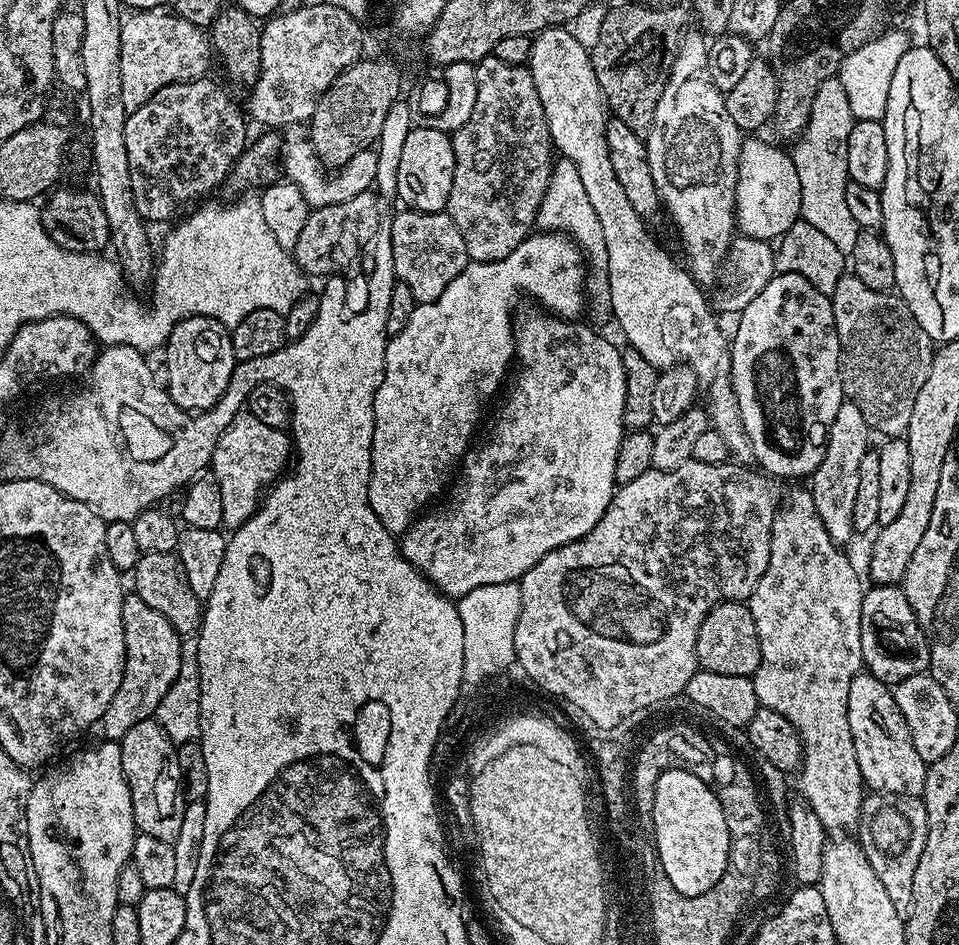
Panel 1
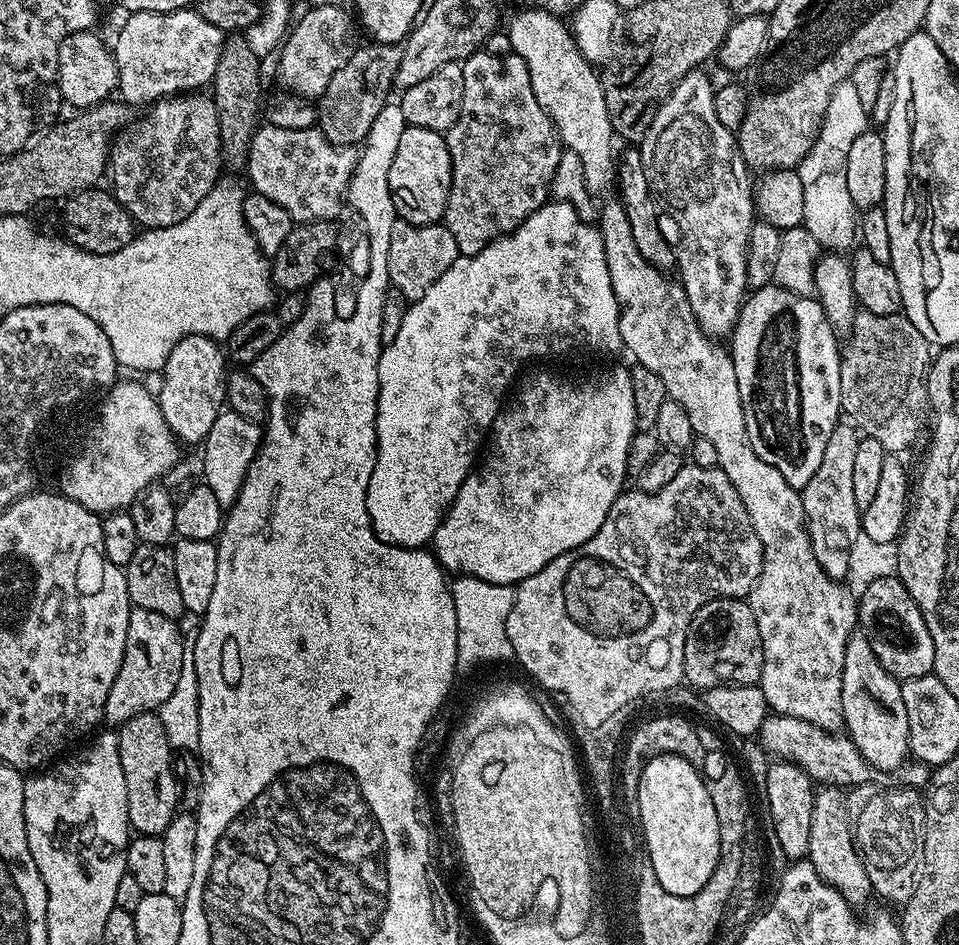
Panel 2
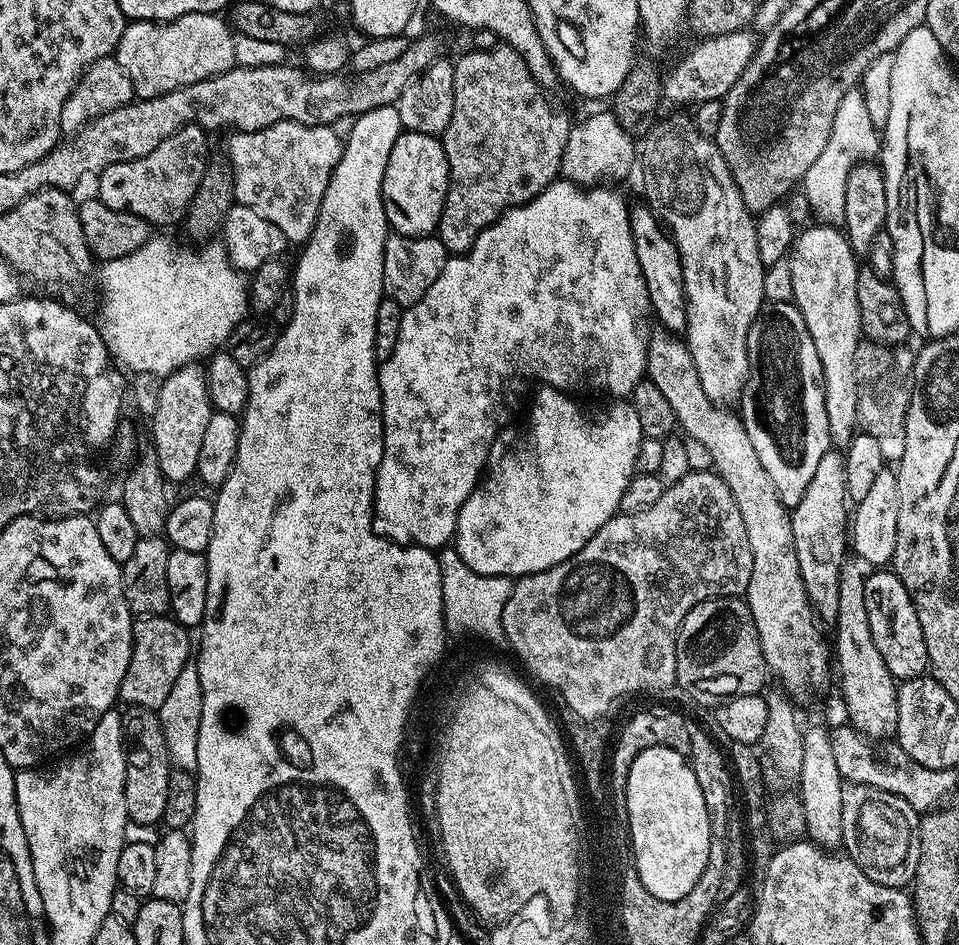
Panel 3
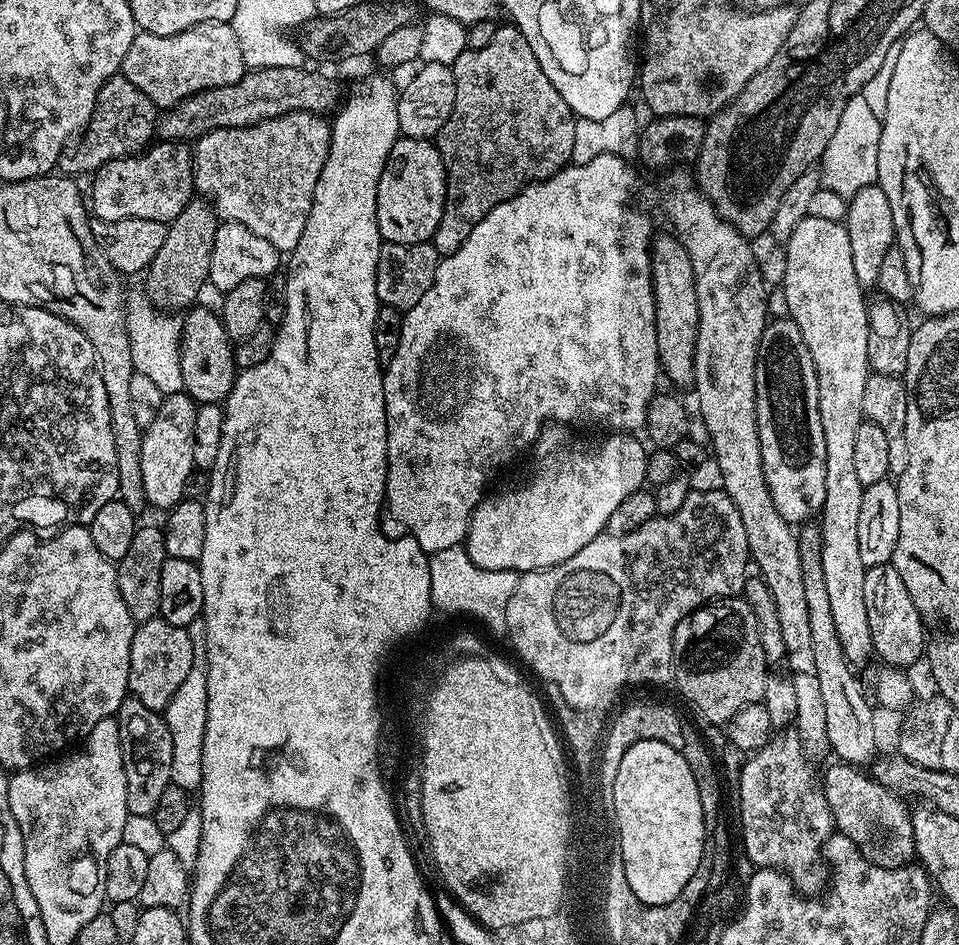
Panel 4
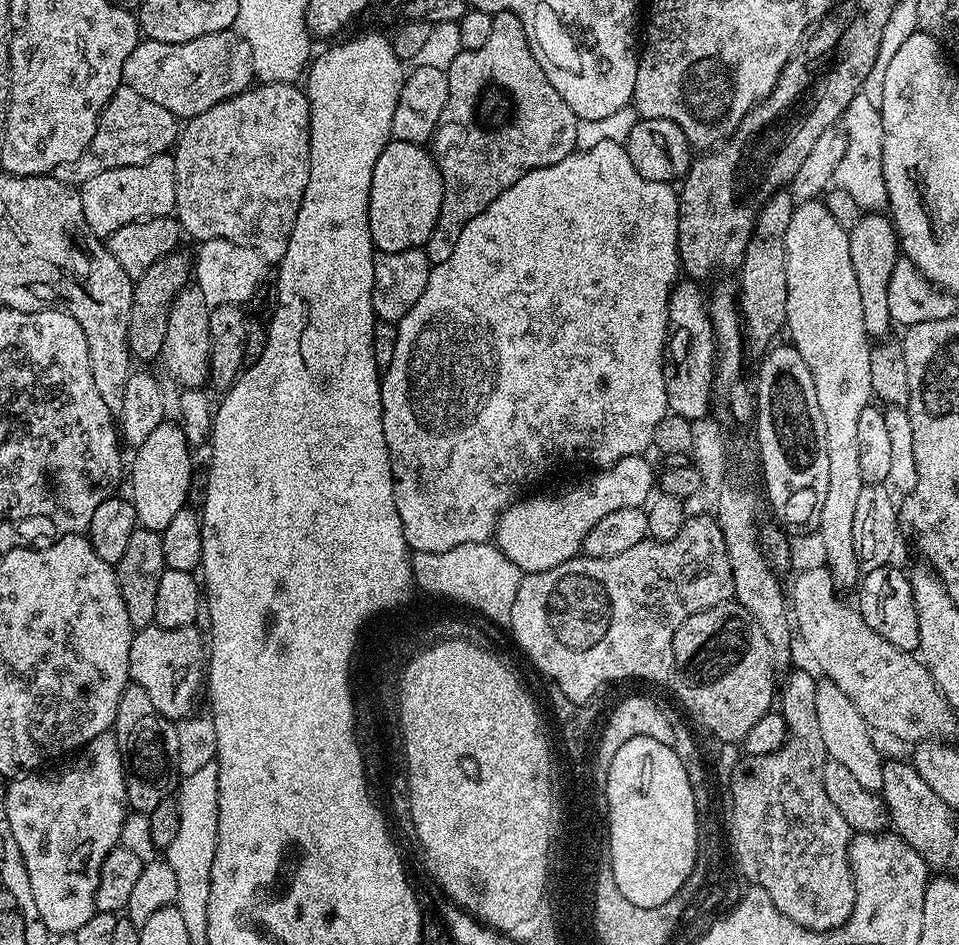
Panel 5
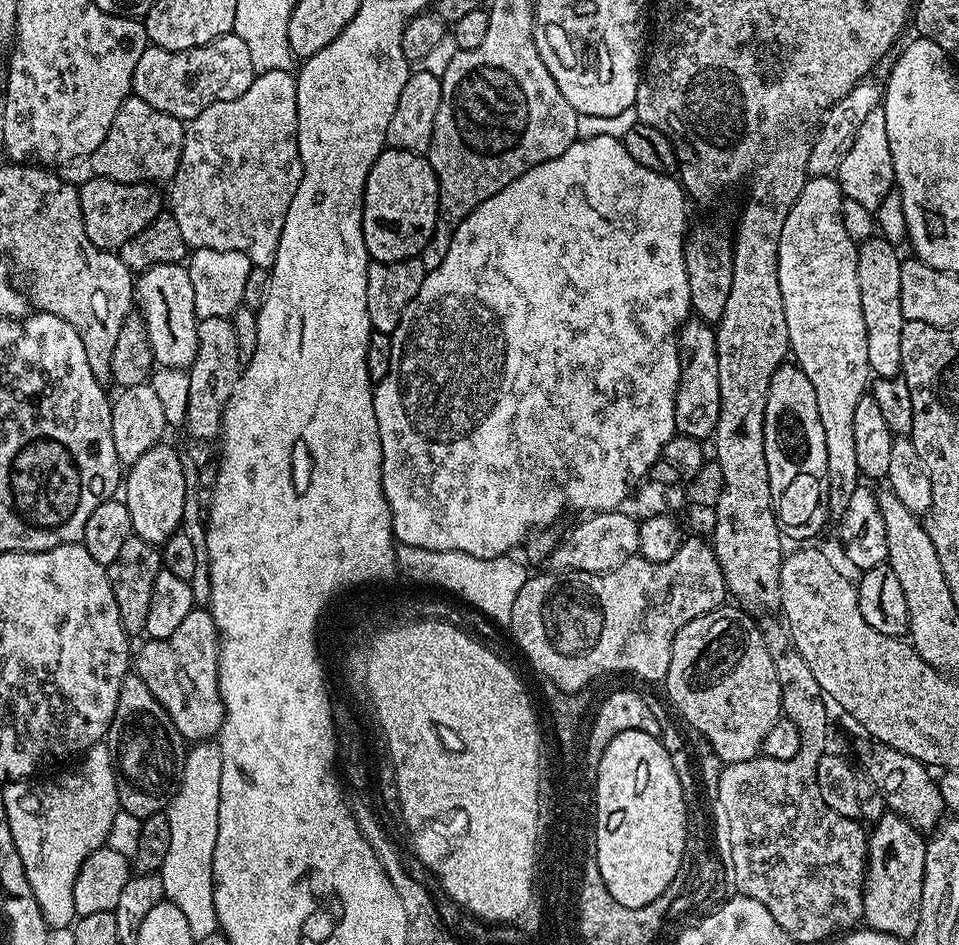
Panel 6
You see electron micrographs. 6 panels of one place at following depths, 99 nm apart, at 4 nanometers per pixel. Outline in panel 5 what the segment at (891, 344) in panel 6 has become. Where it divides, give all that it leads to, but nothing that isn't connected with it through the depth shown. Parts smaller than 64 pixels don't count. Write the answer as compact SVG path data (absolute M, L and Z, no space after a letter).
M870 212L861 215L858 226L848 229L848 241L850 262L854 262L854 278L858 278L858 294L862 298L862 322L869 337L887 337L884 335L894 328L889 305L890 274L894 271L894 262L902 255L896 225L887 215Z

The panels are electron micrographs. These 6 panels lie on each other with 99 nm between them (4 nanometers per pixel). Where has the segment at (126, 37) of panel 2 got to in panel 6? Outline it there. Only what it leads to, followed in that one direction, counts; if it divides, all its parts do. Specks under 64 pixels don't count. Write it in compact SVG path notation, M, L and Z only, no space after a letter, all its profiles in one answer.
M229 34L219 36L206 46L177 52L149 46L142 58L138 58L138 66L134 66L132 90L142 102L150 102L154 110L187 122L202 114L206 106L214 106L214 102L226 102L238 98L238 94L246 94L257 74L246 42Z

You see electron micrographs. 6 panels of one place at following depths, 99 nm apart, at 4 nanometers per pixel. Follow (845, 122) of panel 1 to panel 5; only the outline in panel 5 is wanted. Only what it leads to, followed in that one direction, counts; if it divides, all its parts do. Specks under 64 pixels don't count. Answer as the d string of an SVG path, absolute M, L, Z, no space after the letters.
M862 95L855 96L850 106L841 117L841 127L847 138L846 154L842 154L842 162L838 162L835 187L850 190L854 202L865 213L883 213L888 208L888 191L884 185L882 174L882 118L880 110L869 103Z

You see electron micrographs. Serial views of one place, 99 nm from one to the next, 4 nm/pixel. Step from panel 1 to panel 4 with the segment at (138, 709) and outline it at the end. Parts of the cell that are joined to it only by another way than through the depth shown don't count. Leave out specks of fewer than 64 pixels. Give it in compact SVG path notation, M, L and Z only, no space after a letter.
M159 618L143 621L132 636L130 646L129 693L142 702L142 706L150 706L150 710L163 713L178 686L185 681L186 674L190 673L194 654L187 628L170 626L170 622Z

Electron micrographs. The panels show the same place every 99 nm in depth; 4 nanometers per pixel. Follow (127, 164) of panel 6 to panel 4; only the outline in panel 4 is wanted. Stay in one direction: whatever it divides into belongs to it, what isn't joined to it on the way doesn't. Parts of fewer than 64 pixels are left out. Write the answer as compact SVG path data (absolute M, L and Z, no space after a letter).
M124 75L112 76L98 94L94 114L88 127L82 132L84 140L77 139L73 152L72 149L65 150L60 155L59 171L73 178L80 178L83 172L95 173L103 164L139 153L153 143L157 123L156 104L150 102L150 98L146 98L146 94L142 94L142 90L138 90L138 86L134 86L134 82L130 82Z

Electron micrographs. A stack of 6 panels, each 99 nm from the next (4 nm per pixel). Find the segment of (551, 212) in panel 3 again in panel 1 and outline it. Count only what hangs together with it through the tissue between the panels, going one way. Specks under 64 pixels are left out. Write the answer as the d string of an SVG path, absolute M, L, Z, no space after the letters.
M551 230L537 231L524 239L518 246L518 250L514 250L504 260L482 262L481 264L469 262L462 270L462 274L458 274L458 278L454 278L454 282L450 282L450 286L446 286L446 290L442 290L442 294L433 304L417 304L414 314L410 314L410 322L406 322L406 326L398 335L389 339L384 349L384 377L378 386L378 394L374 398L374 442L372 443L372 469L370 470L370 486L368 487L370 506L374 510L374 514L378 514L378 522L382 522L382 526L386 526L388 532L393 534L405 532L413 520L417 519L431 505L428 503L447 486L448 479L450 479L450 484L454 473L461 467L462 461L473 443L472 431L475 430L476 423L479 422L480 415L483 414L484 407L488 404L488 399L499 390L500 383L504 380L504 371L507 370L508 363L510 368L516 355L516 340L513 336L512 303L525 292L528 296L536 296L537 302L544 307L541 309L547 310L553 317L579 317L579 312L584 308L584 300L586 304L586 271L584 272L584 268L586 269L586 257L575 240L562 232L553 232Z

